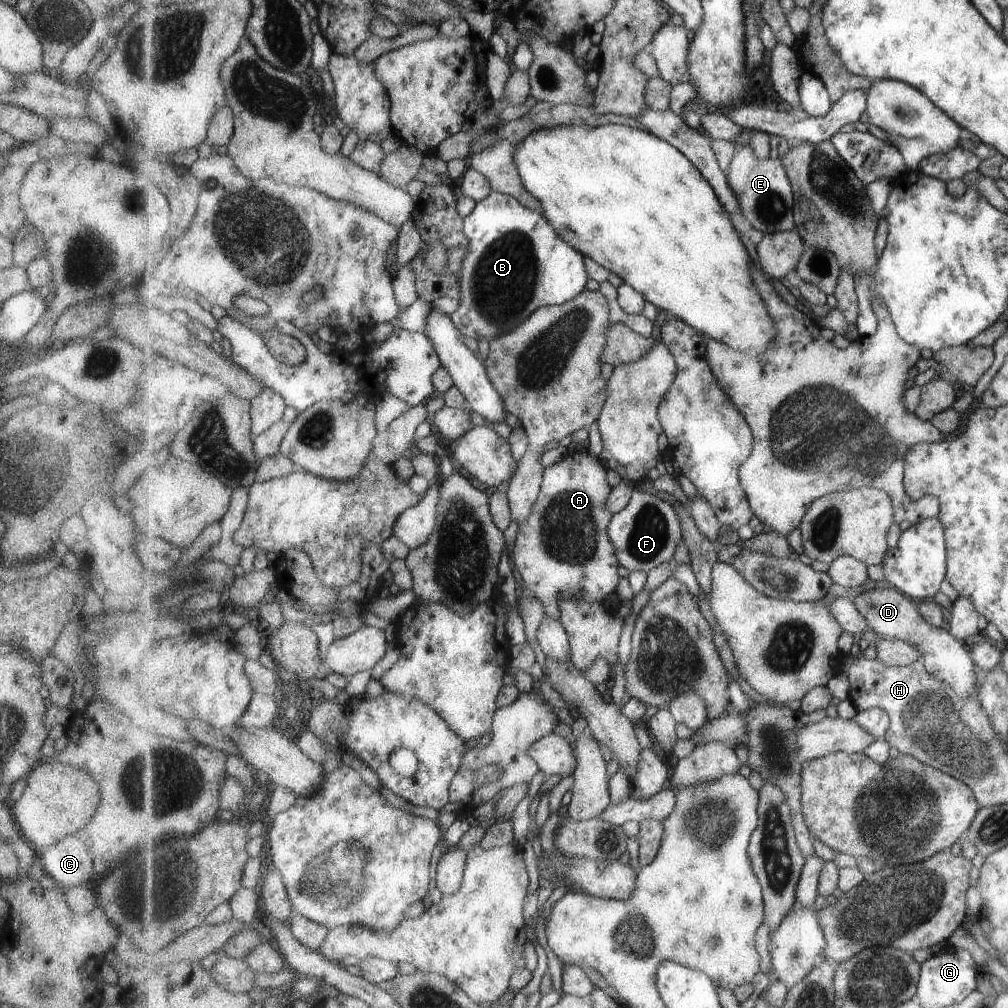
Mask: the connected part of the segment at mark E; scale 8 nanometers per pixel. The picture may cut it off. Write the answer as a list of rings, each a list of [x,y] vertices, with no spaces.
[[[737,145],[728,181],[739,201],[745,218],[761,233],[780,233],[796,228],[794,219],[795,193],[781,158],[761,158],[749,145]]]

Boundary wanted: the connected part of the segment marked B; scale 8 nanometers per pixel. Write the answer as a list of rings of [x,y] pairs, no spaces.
[[[492,191],[485,200],[482,200],[481,203],[476,203],[476,207],[472,214],[465,218],[465,228],[470,245],[468,253],[465,255],[460,268],[462,293],[458,309],[450,315],[453,322],[456,324],[456,327],[465,337],[471,337],[478,341],[487,339],[491,342],[493,339],[510,333],[518,326],[521,326],[536,312],[537,309],[551,305],[565,304],[572,298],[575,298],[578,294],[581,294],[585,290],[585,286],[587,286],[587,278],[590,277],[588,276],[588,270],[586,269],[586,256],[581,254],[581,251],[578,251],[571,243],[568,243],[559,232],[557,232],[557,229],[552,225],[552,222],[549,222],[549,219],[542,214],[542,211],[537,212],[531,210],[529,207],[526,207],[524,203],[519,202],[517,198],[513,198],[512,195],[504,195],[500,192]]]

